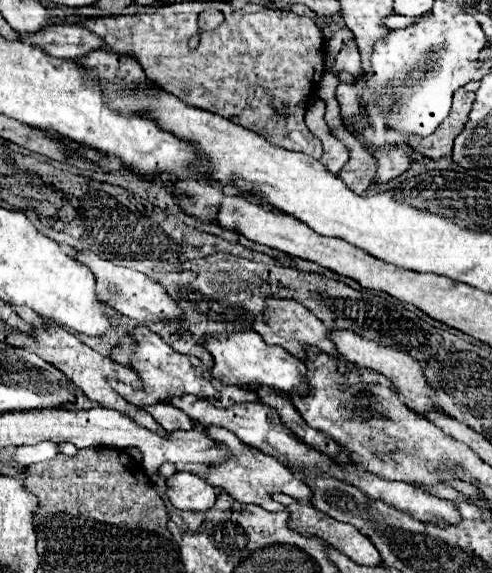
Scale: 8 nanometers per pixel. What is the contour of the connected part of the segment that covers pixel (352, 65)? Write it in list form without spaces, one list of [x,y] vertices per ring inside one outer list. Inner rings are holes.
[[[355,41],[345,43],[343,49],[341,49],[341,53],[339,53],[337,59],[335,59],[333,73],[341,73],[341,71],[347,71],[347,73],[355,75],[357,81],[363,79],[363,73],[361,73],[361,59],[359,59],[359,51],[355,49]]]

